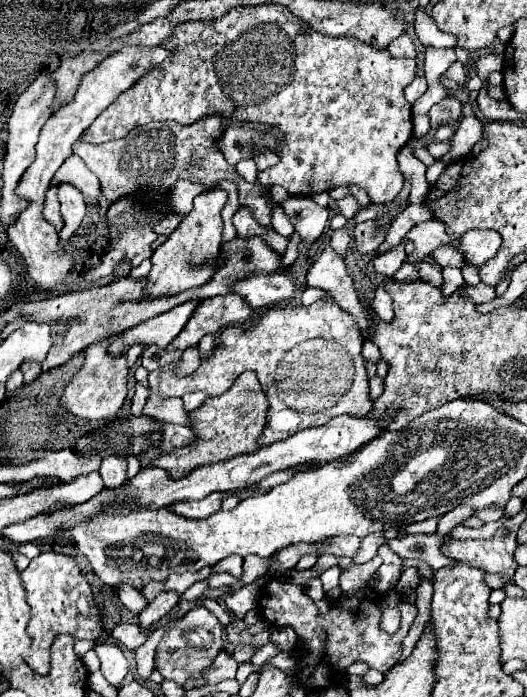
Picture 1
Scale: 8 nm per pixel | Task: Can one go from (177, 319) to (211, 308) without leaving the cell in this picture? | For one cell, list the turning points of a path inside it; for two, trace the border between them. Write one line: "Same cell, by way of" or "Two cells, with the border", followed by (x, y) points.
Two cells, with the border (168, 349), (168, 343), (171, 343), (172, 339), (175, 339), (176, 335), (183, 331), (188, 319), (191, 319), (192, 313), (199, 306), (200, 301)

